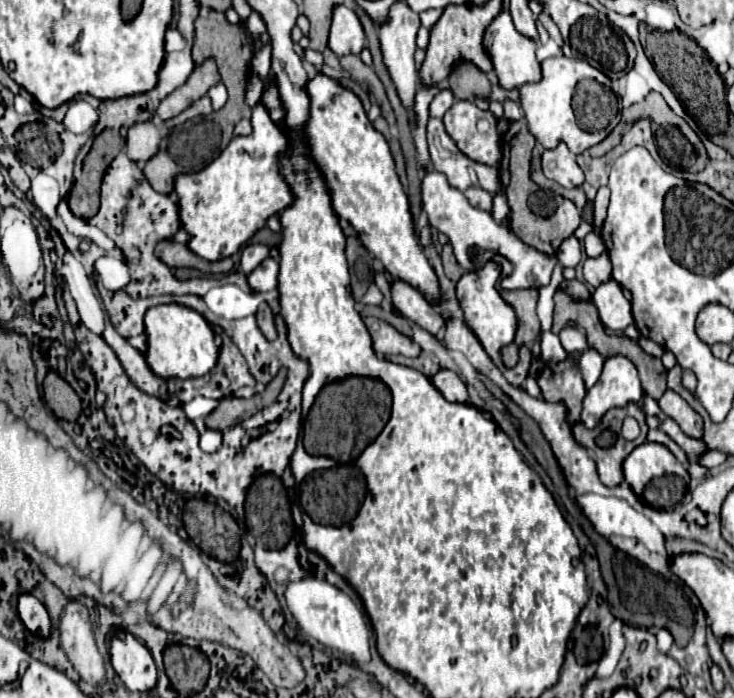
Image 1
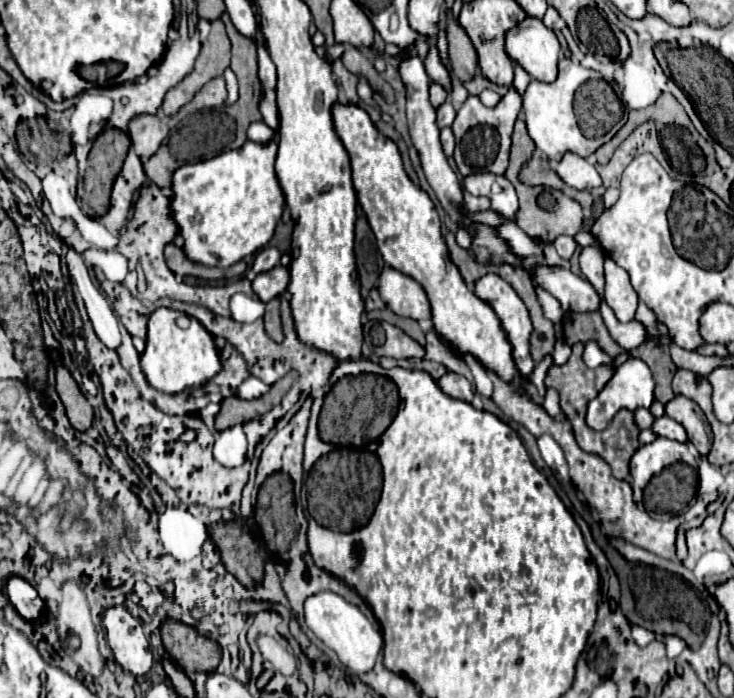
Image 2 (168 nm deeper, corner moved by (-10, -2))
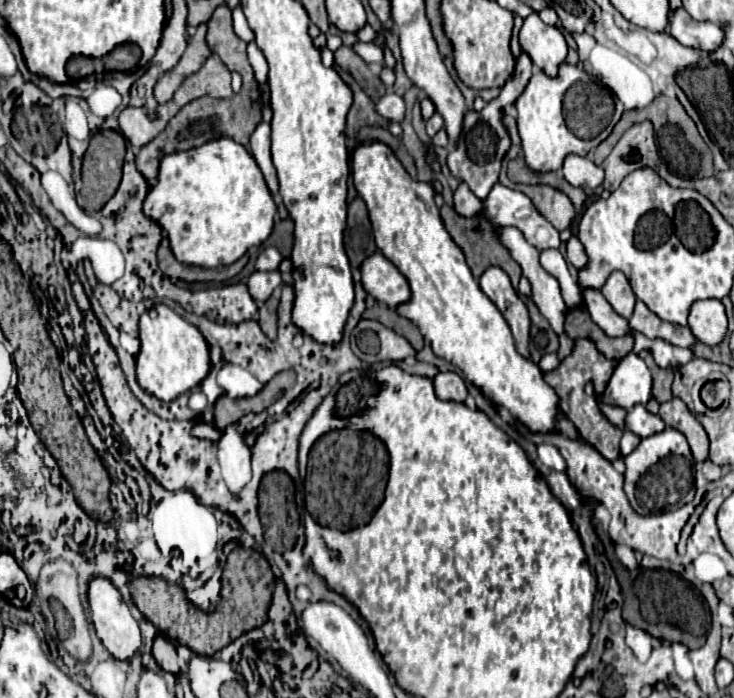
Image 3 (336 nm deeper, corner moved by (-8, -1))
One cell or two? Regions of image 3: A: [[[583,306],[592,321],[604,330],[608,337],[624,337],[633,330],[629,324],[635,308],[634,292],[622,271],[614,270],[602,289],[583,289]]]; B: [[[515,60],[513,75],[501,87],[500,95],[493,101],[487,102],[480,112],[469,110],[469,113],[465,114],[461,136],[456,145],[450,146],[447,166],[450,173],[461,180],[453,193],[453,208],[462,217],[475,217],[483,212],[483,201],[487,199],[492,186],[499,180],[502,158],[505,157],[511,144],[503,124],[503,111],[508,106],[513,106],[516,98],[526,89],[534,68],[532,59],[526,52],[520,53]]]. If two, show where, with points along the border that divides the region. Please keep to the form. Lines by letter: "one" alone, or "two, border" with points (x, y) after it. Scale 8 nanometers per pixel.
A: two, border (598, 290), (618, 313), (628, 319)
B: two, border (461, 182), (471, 191), (482, 202)

